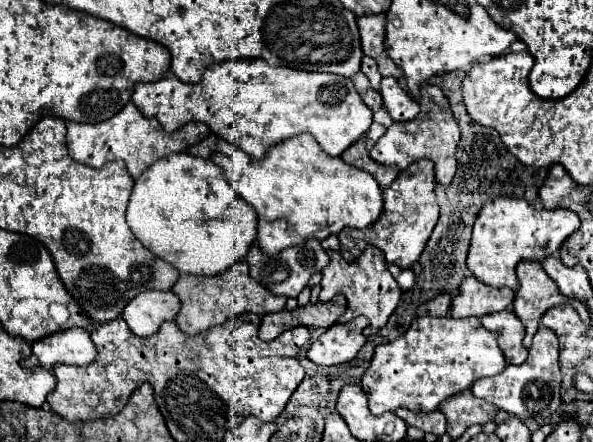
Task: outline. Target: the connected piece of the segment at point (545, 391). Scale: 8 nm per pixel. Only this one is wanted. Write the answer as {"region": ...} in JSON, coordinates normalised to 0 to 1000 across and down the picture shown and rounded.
{"region":[[[917,735],[907,740],[894,803],[880,826],[857,826],[840,853],[813,853],[796,871],[796,889],[840,925],[850,925],[853,934],[890,948],[901,943],[907,952],[924,952],[941,921],[944,907],[944,835],[941,835],[941,767],[931,744],[921,744]]]}

